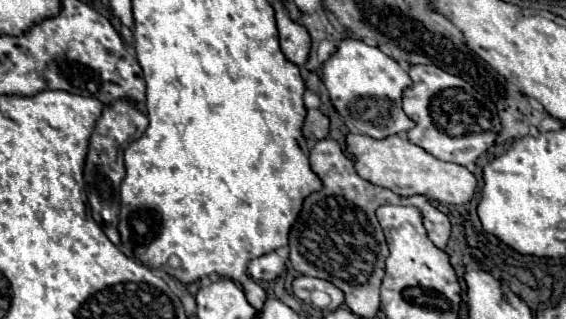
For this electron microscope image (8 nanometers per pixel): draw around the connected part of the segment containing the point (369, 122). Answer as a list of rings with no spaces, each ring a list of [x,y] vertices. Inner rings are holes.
[[[357,39],[339,41],[337,51],[323,63],[323,83],[337,113],[355,121],[355,127],[363,135],[383,139],[411,129],[411,119],[401,109],[401,93],[403,87],[411,85],[411,79],[377,47],[369,47]]]

